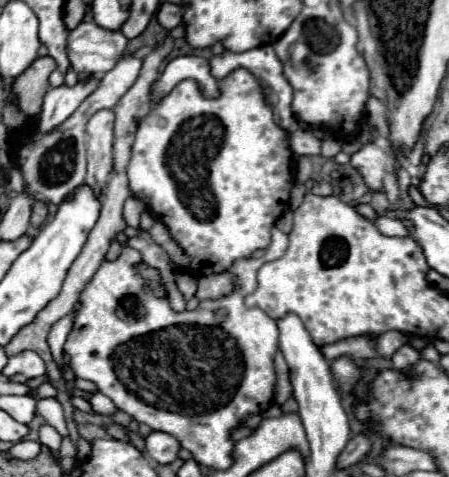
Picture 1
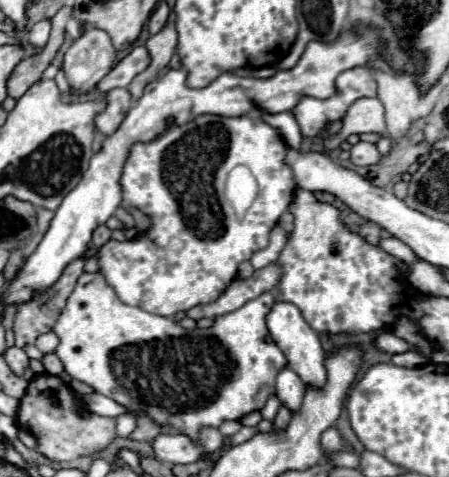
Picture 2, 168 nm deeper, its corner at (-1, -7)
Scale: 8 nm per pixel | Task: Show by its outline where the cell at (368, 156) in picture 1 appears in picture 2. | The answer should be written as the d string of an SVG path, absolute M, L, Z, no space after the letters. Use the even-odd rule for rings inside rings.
M358 141L352 151L350 151L350 161L354 165L376 165L380 161L380 153L376 149L374 143L364 143L364 141Z

